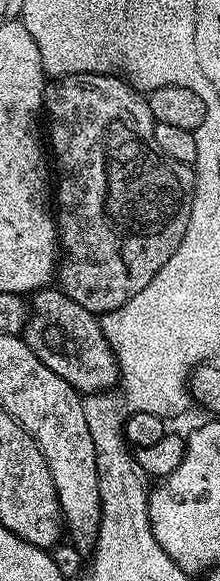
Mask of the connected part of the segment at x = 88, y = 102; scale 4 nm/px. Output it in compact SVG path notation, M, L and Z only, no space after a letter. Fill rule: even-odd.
M78 72L49 80L44 90L42 113L46 118L46 141L50 146L50 157L54 162L55 172L56 169L60 172L60 213L58 209L55 214L58 249L62 254L58 261L58 285L64 290L66 296L74 299L74 303L78 303L78 307L86 307L86 311L103 315L122 307L122 303L134 299L134 295L138 295L138 291L142 291L146 283L150 283L150 279L158 275L162 263L166 263L166 259L170 259L170 255L178 251L178 243L182 243L182 235L186 235L186 223L190 219L196 175L193 166L178 163L170 159L170 155L162 155L158 143L154 143L154 127L157 120L152 115L152 108L147 100L129 85L128 81L119 76L111 73Z

